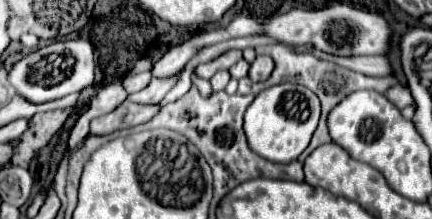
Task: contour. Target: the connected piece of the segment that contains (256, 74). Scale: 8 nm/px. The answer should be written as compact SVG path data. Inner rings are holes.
M260 55L260 57L256 57L256 61L250 65L250 75L248 75L248 77L250 77L254 83L266 81L266 79L270 77L272 69L274 69L274 61L272 61L270 57L266 57L266 55Z

